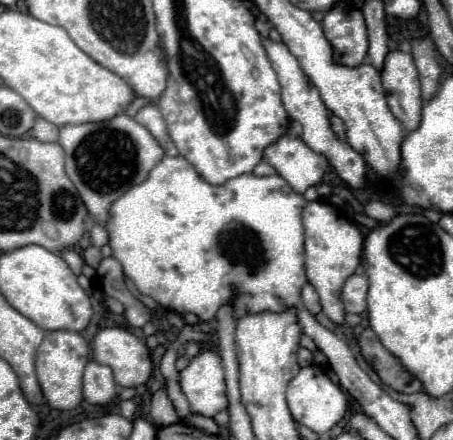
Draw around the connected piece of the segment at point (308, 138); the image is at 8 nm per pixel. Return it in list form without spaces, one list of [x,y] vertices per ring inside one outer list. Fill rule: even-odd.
[[[264,40],[264,48],[266,54],[278,74],[278,82],[282,88],[282,104],[288,112],[288,116],[296,122],[302,124],[304,132],[302,132],[302,142],[316,154],[324,154],[330,162],[330,166],[334,168],[334,172],[354,190],[360,190],[366,184],[366,162],[364,158],[352,150],[352,146],[348,146],[346,140],[340,140],[332,128],[330,128],[330,120],[328,120],[328,108],[324,106],[316,86],[312,86],[312,82],[308,80],[308,76],[300,70],[298,60],[288,52],[288,48],[282,42],[272,42],[272,40]]]

